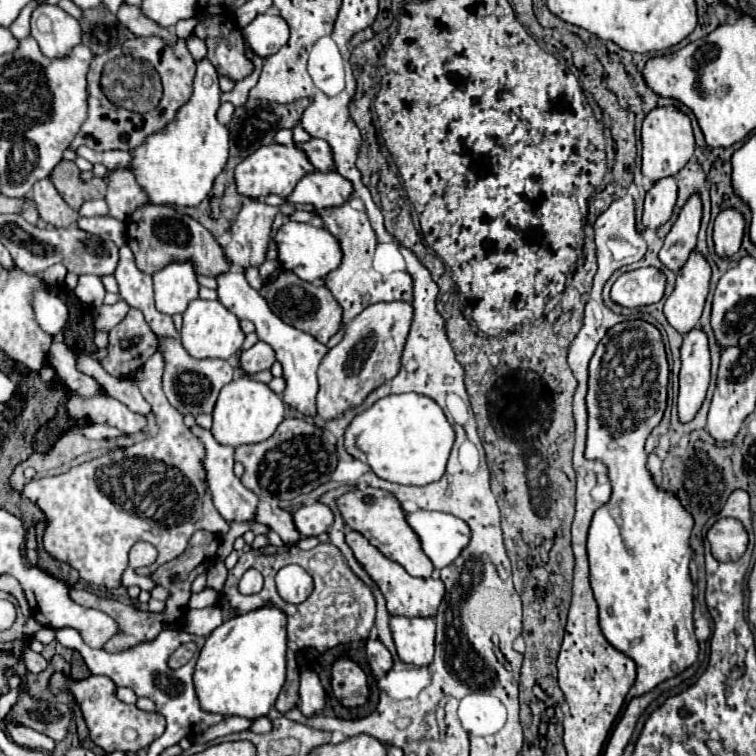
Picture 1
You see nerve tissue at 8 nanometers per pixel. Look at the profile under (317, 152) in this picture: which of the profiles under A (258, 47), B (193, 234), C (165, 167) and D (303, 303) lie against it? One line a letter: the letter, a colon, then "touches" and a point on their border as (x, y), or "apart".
A: apart
B: apart
C: apart
D: apart

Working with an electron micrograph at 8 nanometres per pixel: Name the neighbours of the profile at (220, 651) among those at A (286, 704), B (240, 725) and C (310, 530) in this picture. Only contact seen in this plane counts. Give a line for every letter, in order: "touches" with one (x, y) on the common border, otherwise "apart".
A: touches (279, 691)
B: touches (239, 716)
C: apart

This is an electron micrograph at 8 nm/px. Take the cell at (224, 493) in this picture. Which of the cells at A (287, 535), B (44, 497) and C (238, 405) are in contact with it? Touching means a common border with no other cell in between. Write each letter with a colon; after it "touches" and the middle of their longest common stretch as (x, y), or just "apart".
A: touches (255, 509)
B: touches (205, 476)
C: touches (220, 442)

